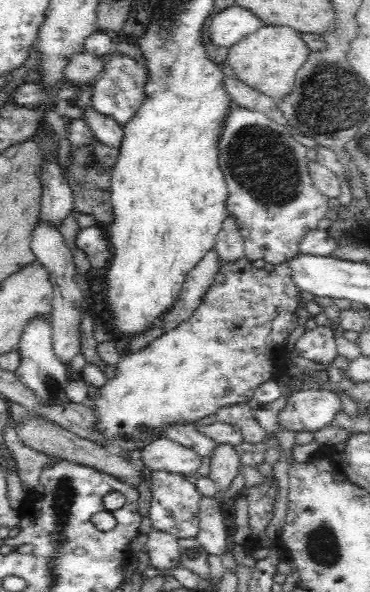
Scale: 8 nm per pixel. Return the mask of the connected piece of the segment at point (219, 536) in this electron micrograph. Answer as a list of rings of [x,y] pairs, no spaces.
[[[218,497],[201,501],[200,529],[195,540],[208,558],[221,559],[232,547],[232,539],[227,537],[225,524],[223,524],[226,510]]]

